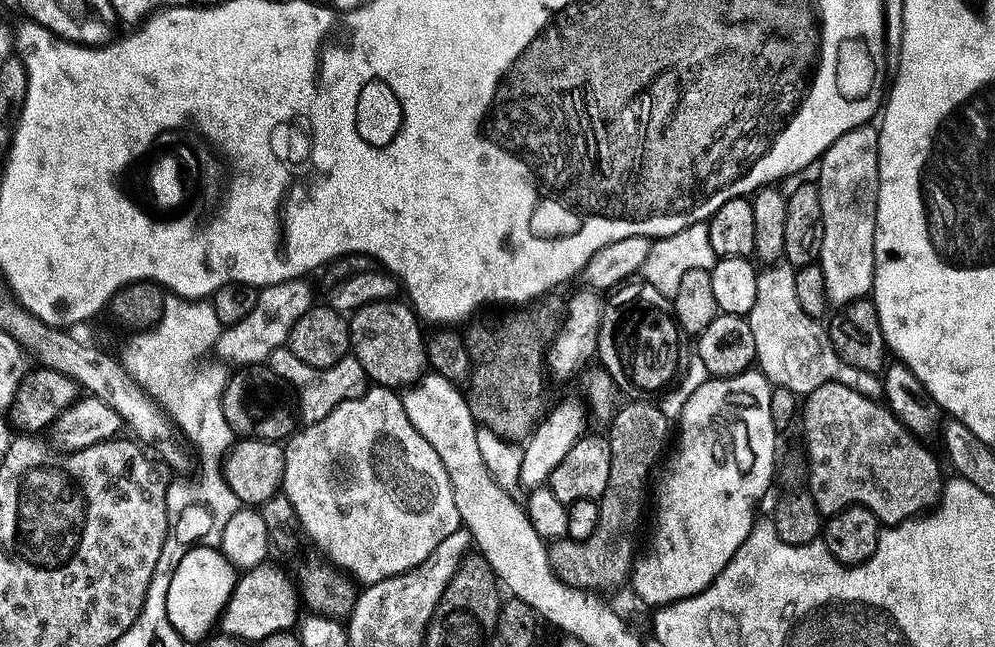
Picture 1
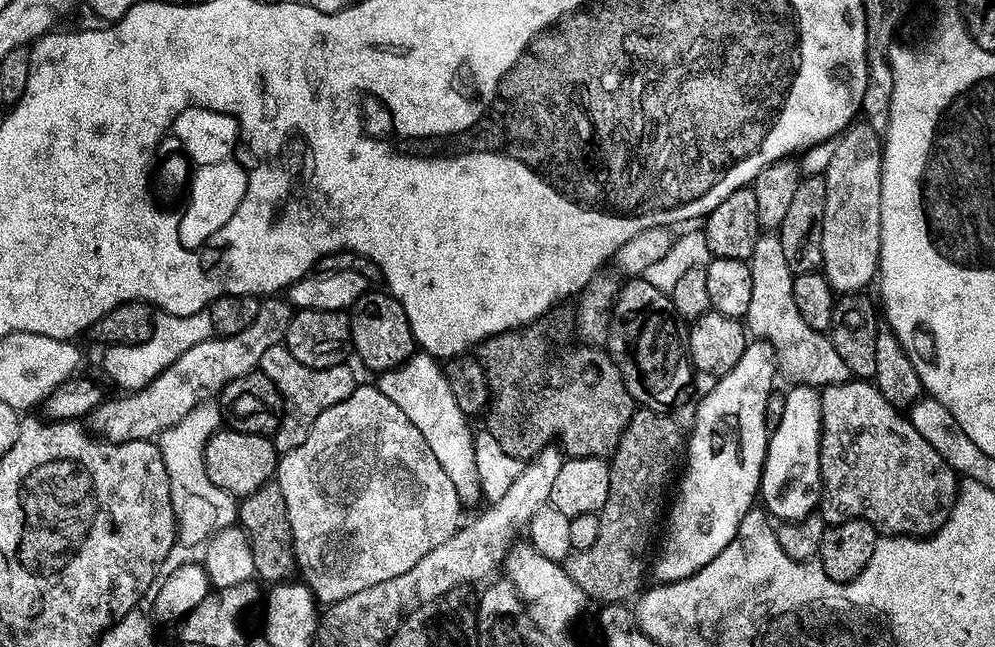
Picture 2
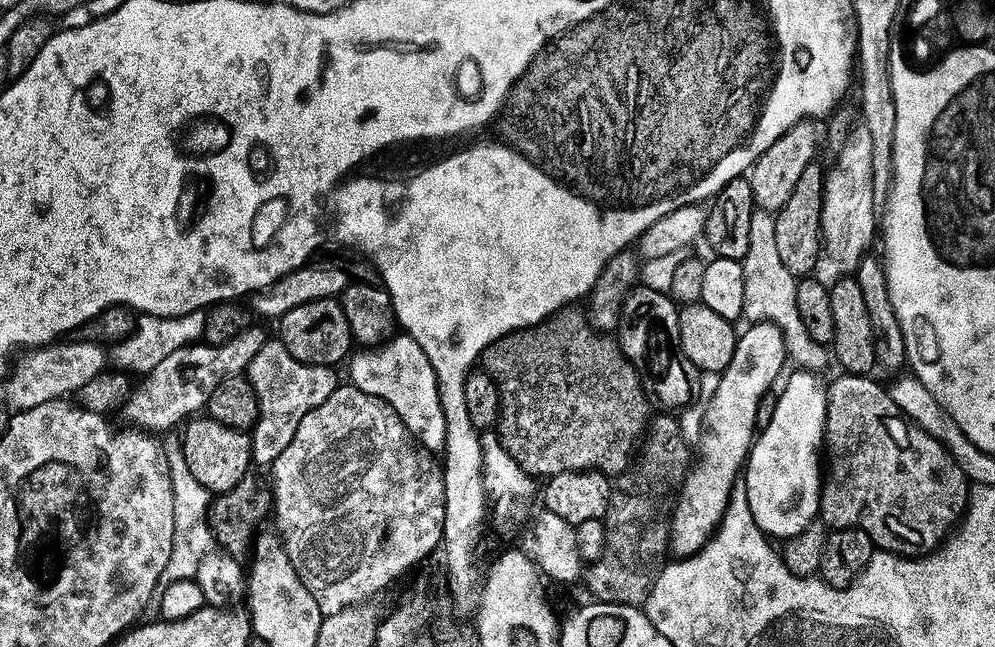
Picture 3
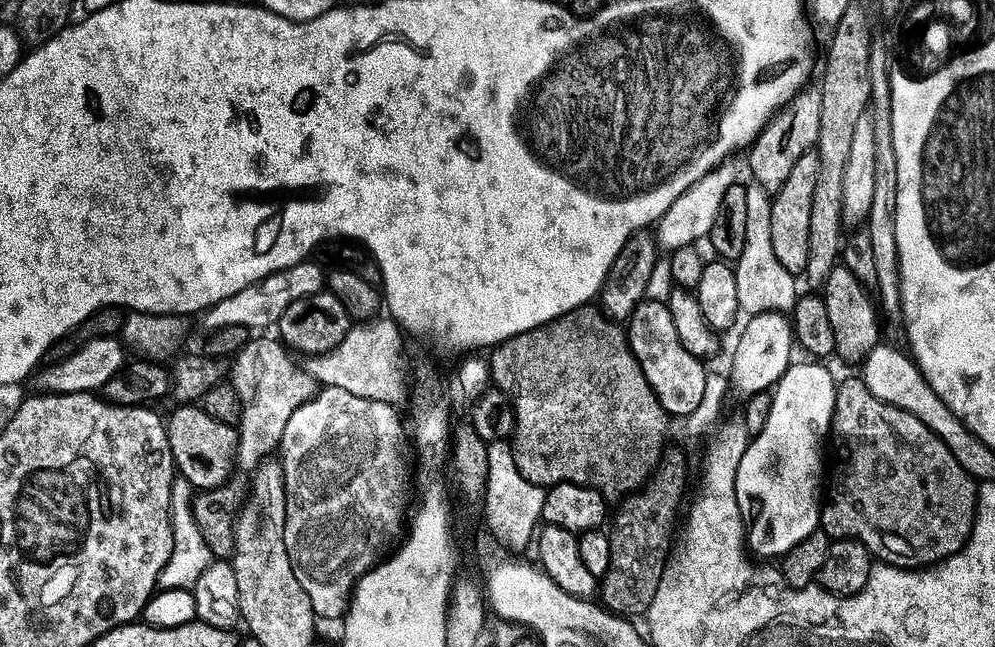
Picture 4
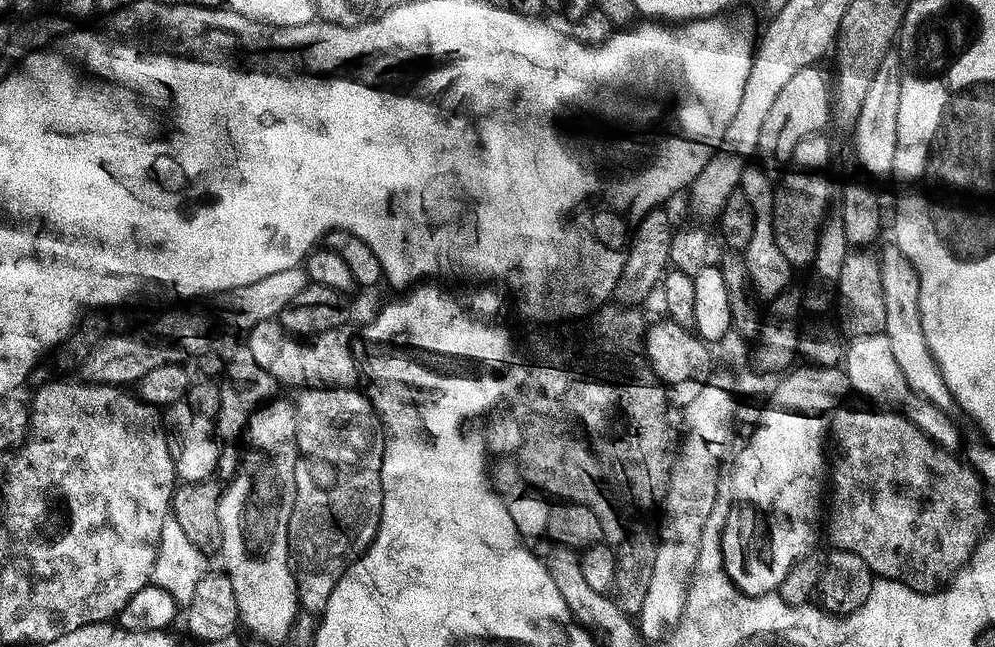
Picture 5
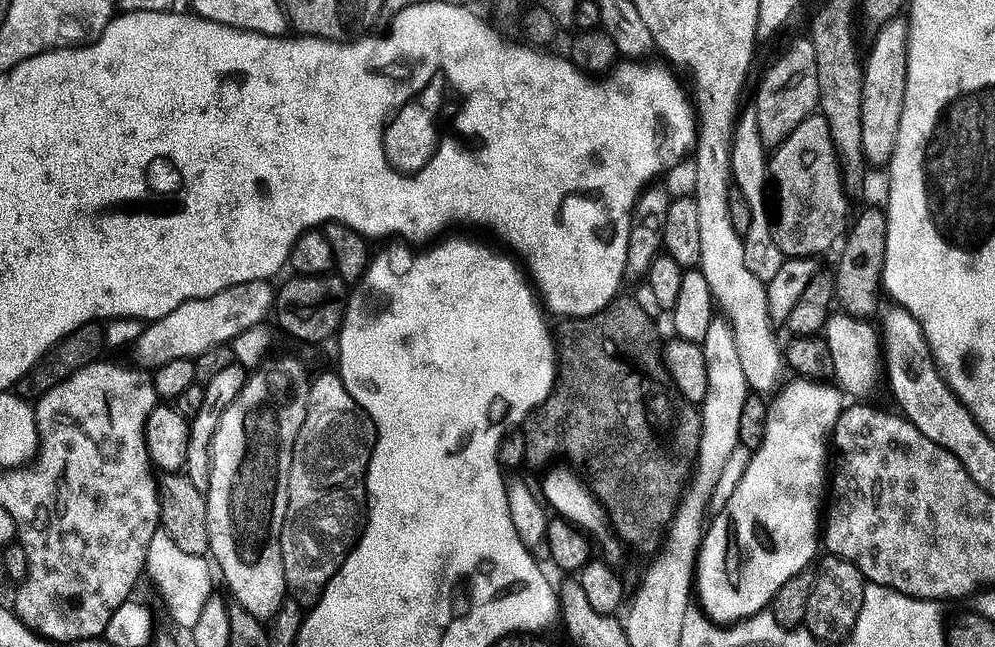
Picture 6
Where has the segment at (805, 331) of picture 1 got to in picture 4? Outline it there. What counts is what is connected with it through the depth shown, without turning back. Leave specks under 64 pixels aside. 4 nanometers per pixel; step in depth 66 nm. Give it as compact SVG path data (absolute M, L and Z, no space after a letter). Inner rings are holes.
M757 186L749 187L748 194L746 246L740 260L735 261L734 264L736 281L738 282L740 311L748 318L767 312L791 313L798 299L798 291L796 292L797 277L790 270L786 270L786 266L782 266L782 262L778 262L778 254L774 254L774 234L770 234L773 197Z

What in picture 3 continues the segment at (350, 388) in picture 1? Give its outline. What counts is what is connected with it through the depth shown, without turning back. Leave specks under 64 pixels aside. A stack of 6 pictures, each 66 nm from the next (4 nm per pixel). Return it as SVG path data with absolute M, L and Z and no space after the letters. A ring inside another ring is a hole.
M272 338L250 364L246 373L260 404L260 420L252 431L253 461L270 468L286 452L306 414L323 406L336 393L340 381L337 371L328 367L312 367L299 363L279 339Z

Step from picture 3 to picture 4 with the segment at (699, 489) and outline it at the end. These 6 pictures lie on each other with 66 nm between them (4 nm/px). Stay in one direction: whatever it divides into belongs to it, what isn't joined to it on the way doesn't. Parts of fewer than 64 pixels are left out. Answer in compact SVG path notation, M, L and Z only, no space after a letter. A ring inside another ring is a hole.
M767 312L751 317L746 323L734 350L728 376L731 387L747 398L771 391L779 384L794 362L792 354L796 351L796 339L793 321L785 313Z

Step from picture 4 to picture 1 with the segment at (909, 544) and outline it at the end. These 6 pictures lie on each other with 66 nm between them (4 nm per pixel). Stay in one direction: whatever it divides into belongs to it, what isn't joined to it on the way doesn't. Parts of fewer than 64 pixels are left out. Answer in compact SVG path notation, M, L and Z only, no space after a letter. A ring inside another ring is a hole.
M824 384L821 388L815 388L802 404L802 422L804 418L804 448L808 451L808 472L806 468L806 480L808 476L808 488L810 499L816 504L817 510L824 518L831 518L840 512L845 512L847 508L865 508L875 514L880 519L881 525L895 526L905 524L908 520L914 520L918 516L925 515L929 510L935 509L940 502L940 495L944 492L946 483L946 475L940 469L940 464L936 461L936 456L927 448L927 443L921 442L912 432L905 426L900 419L895 416L891 410L881 403L880 400L871 400L862 394L858 394L858 390L850 390L850 386L842 386L841 384Z

